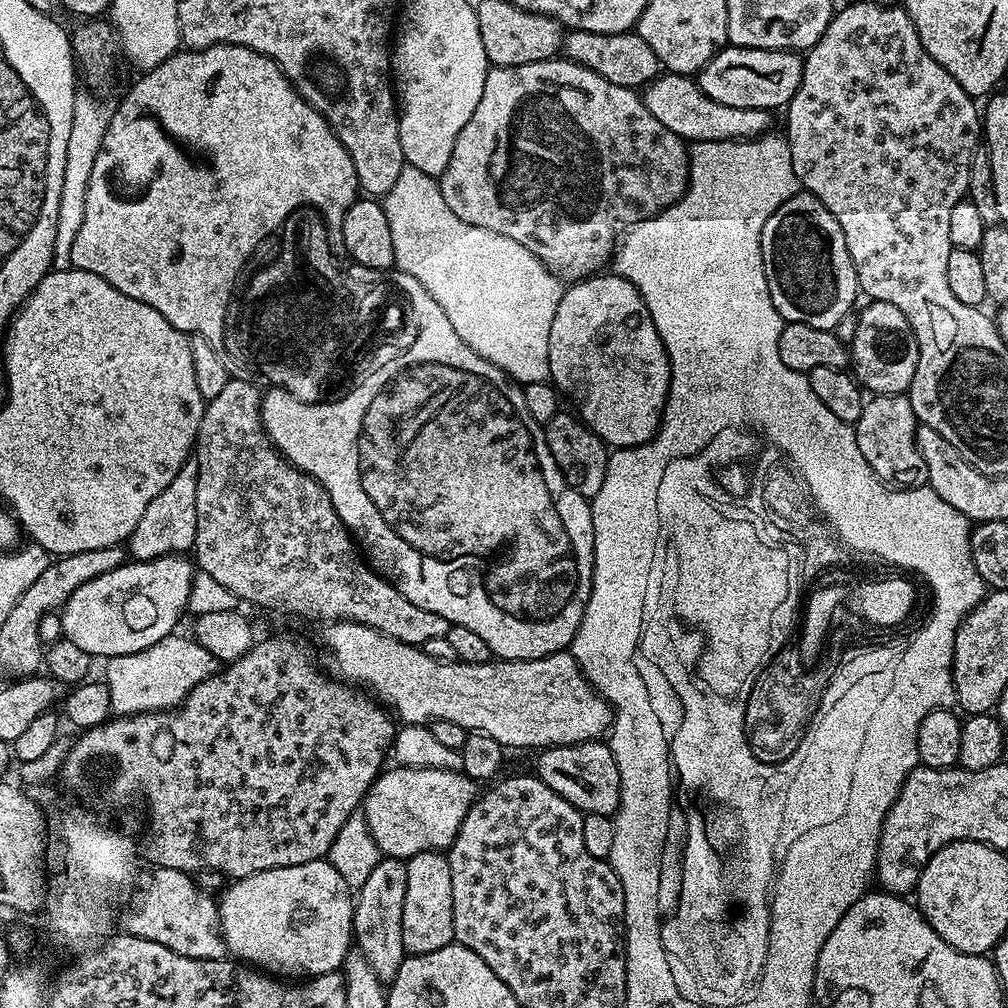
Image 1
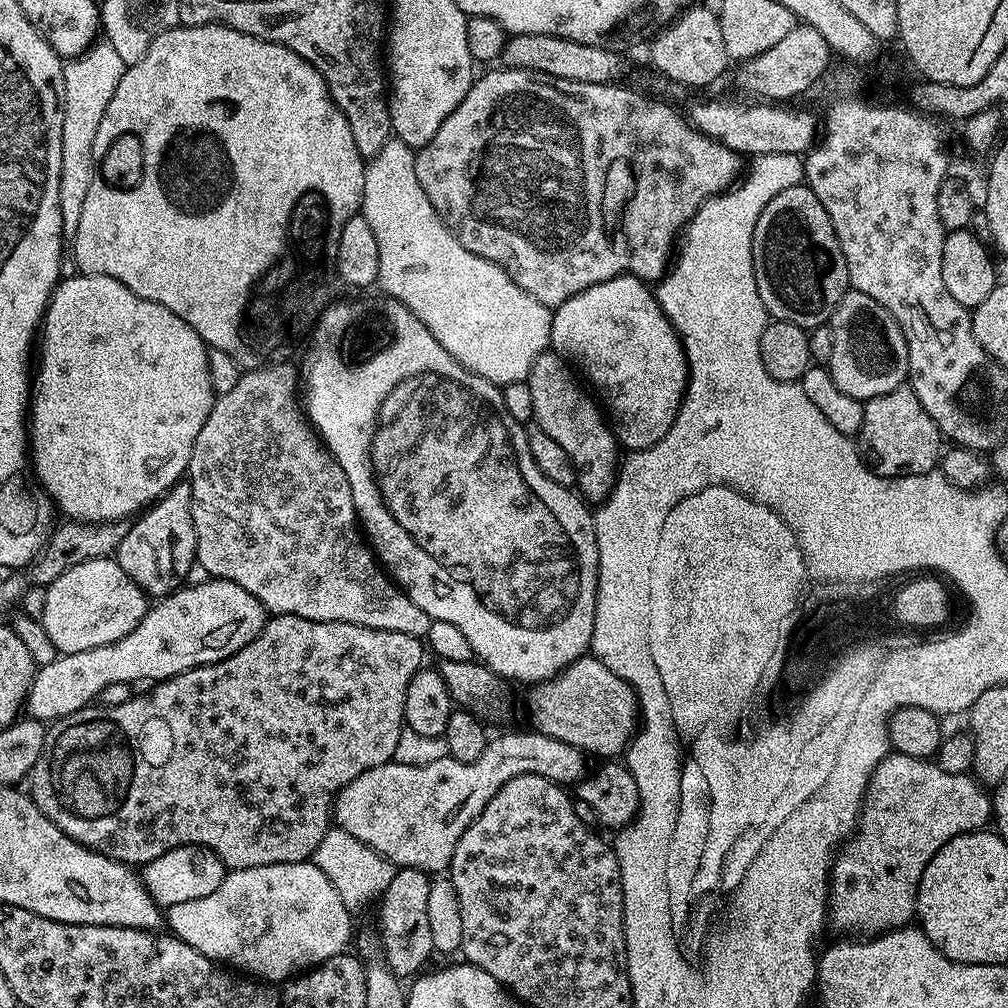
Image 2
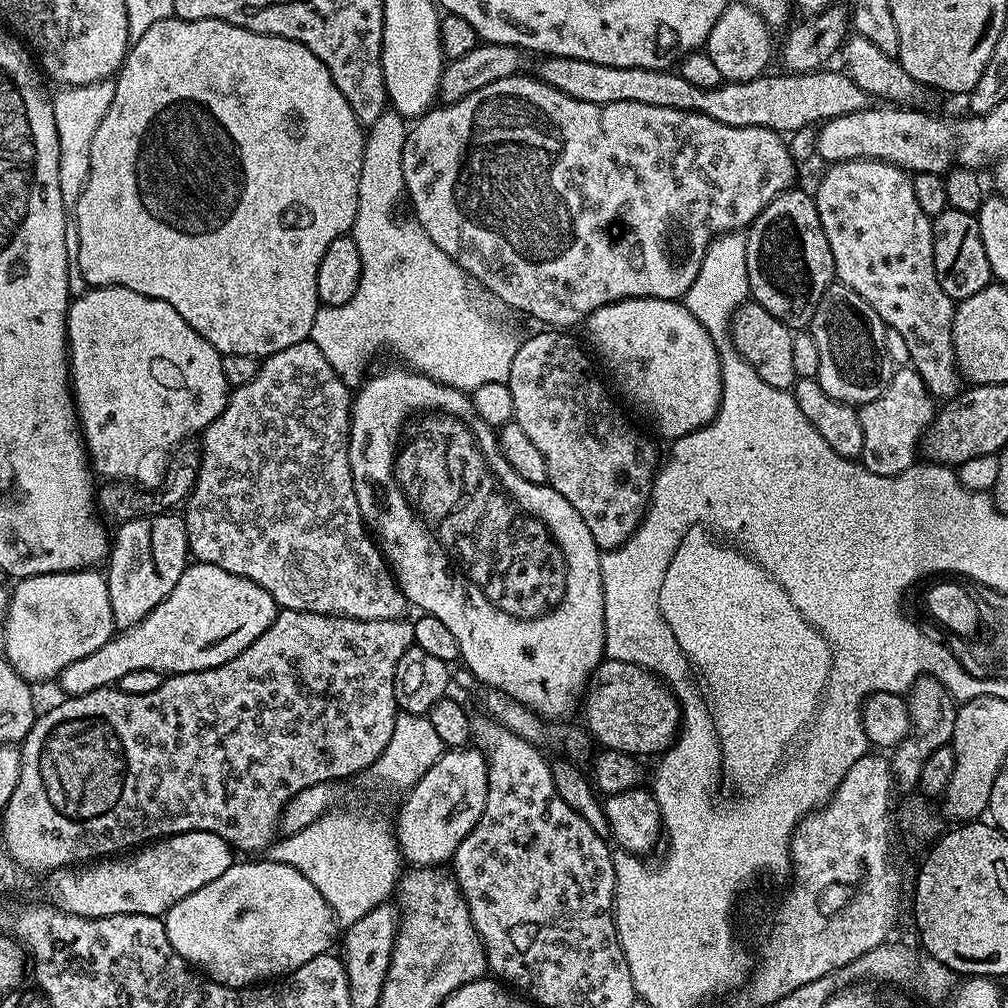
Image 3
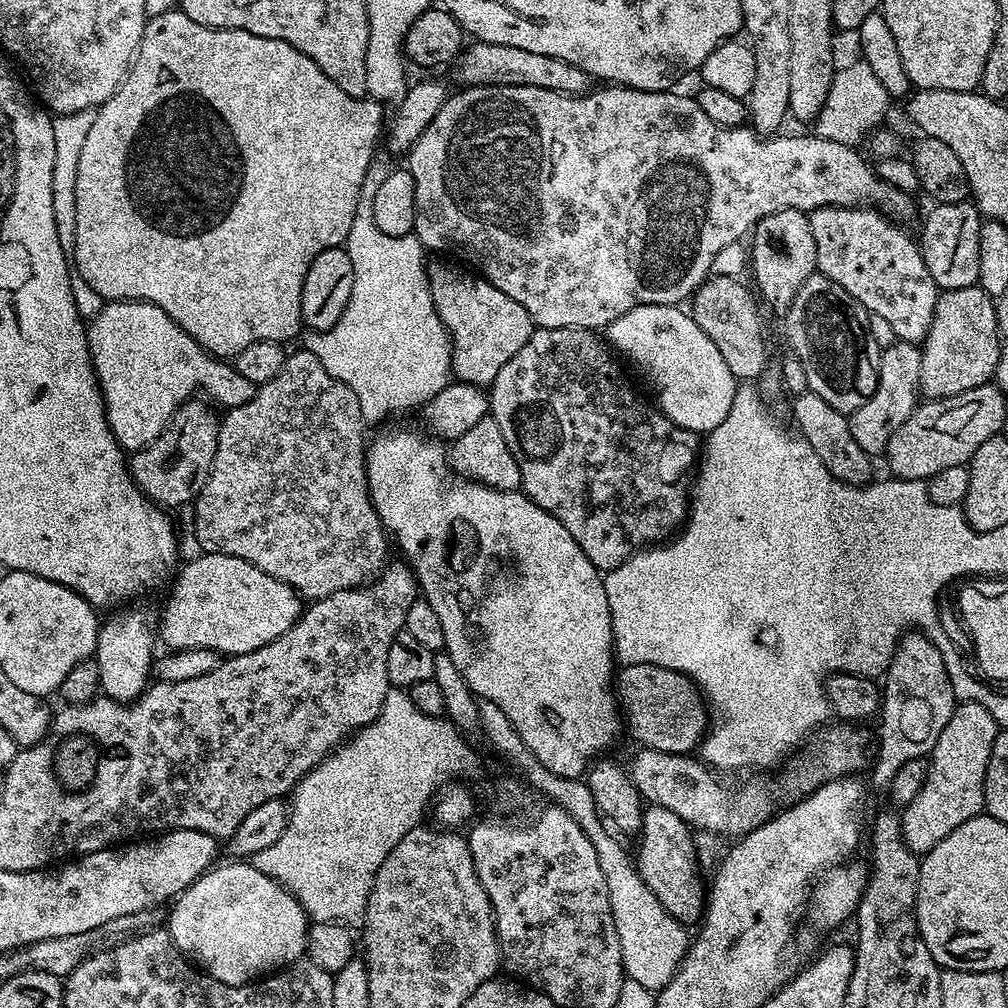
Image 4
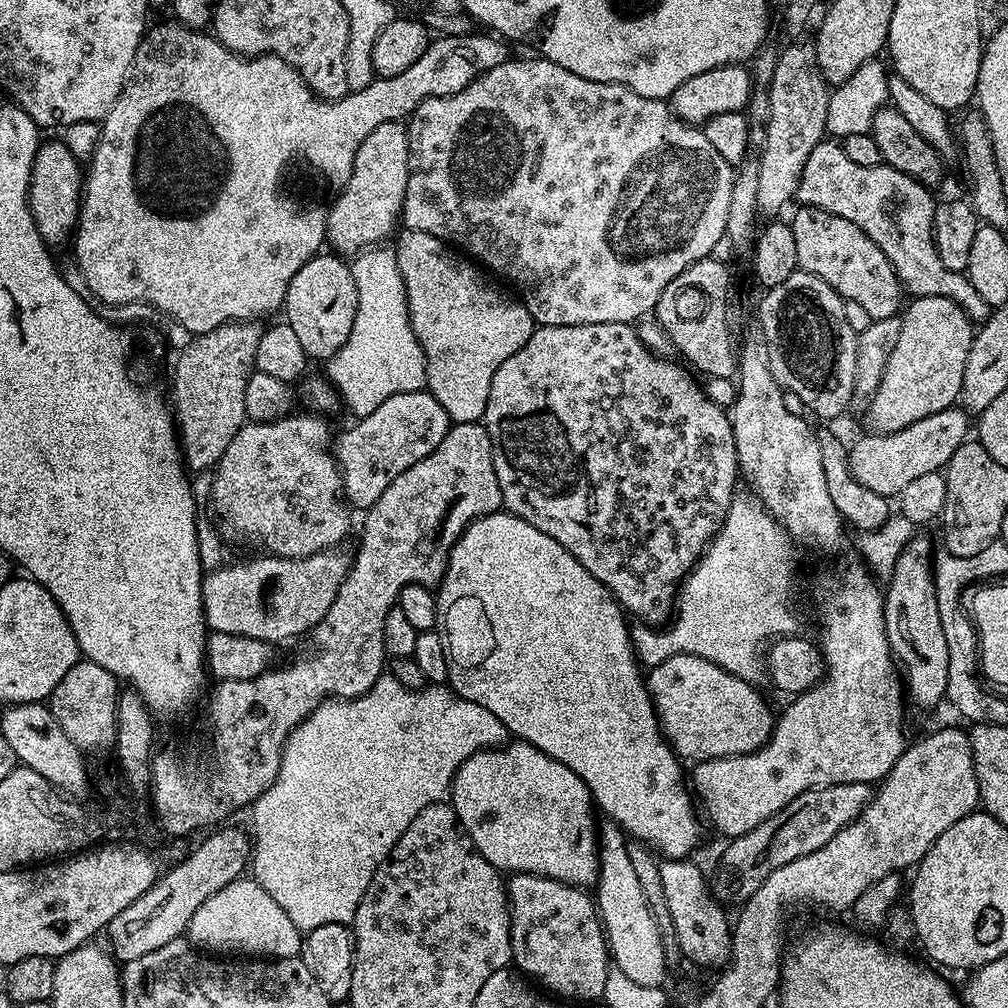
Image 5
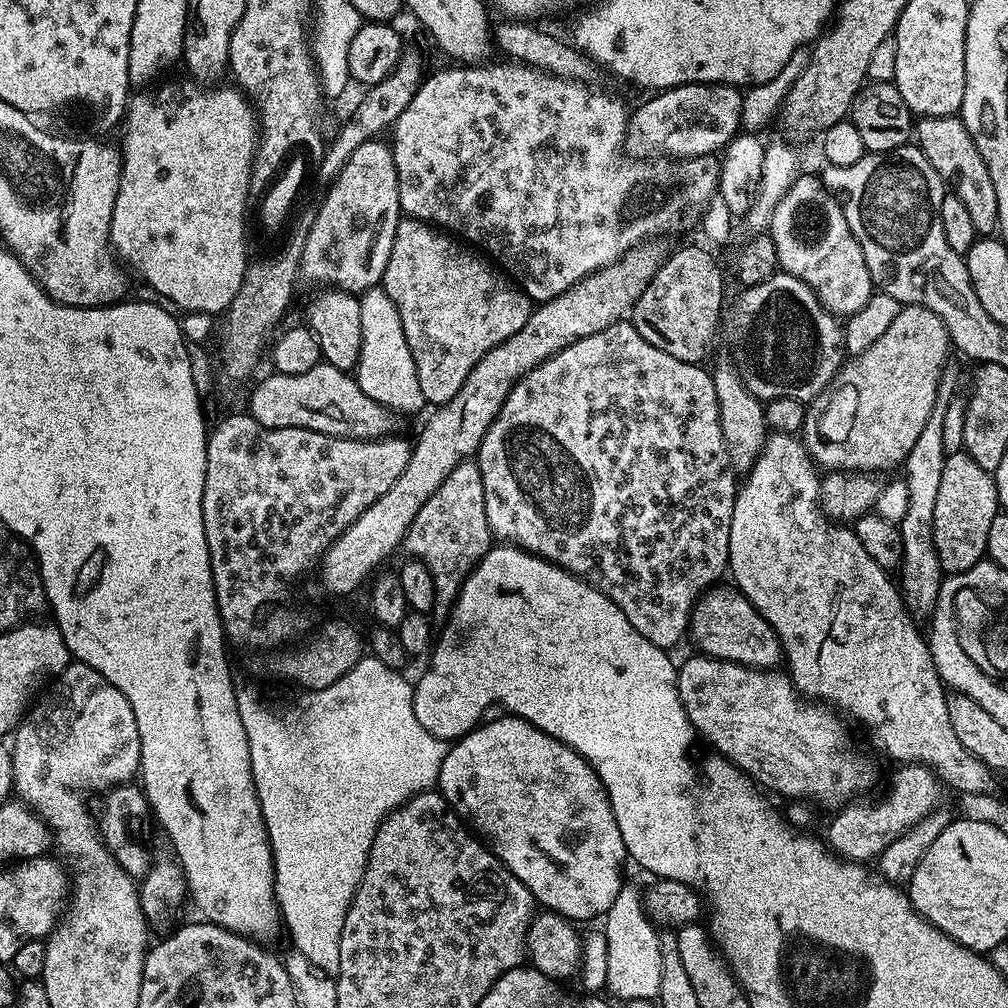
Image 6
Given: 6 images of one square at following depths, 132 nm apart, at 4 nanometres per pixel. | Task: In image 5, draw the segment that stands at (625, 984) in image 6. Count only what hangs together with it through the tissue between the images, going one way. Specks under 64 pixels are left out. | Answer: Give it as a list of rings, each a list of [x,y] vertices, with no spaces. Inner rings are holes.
[[[605,819],[598,828],[598,843],[600,871],[594,885],[594,899],[608,941],[611,963],[633,982],[652,986],[652,952],[664,952],[662,938],[652,936],[652,927],[658,930],[658,926],[654,914],[650,914],[650,906],[646,906],[646,894],[642,894],[642,886],[638,886],[634,866],[630,866],[626,833],[620,825]]]

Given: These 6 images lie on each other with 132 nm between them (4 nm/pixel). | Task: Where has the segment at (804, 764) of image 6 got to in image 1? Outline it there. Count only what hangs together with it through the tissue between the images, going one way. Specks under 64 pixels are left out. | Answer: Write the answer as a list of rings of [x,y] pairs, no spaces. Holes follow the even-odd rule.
[[[351,620],[332,622],[325,628],[328,628],[324,632],[324,644],[328,647],[329,669],[327,668],[327,671],[331,673],[335,679],[345,684],[359,686],[361,689],[367,690],[401,725],[420,724],[428,726],[431,725],[434,720],[452,722],[454,726],[464,729],[464,731],[469,734],[480,732],[483,736],[494,738],[494,742],[503,744],[505,749],[508,750],[512,750],[512,748],[536,748],[535,750],[543,750],[557,744],[581,744],[587,740],[601,739],[612,727],[612,713],[614,711],[612,705],[602,699],[602,697],[592,689],[592,684],[582,674],[582,670],[578,666],[576,659],[572,656],[571,651],[555,652],[549,656],[534,658],[533,660],[502,660],[493,658],[486,664],[466,664],[450,660],[435,660],[424,653],[420,646],[407,644],[406,642],[398,642],[398,638],[382,634],[378,630],[374,630],[365,624],[354,624]]]

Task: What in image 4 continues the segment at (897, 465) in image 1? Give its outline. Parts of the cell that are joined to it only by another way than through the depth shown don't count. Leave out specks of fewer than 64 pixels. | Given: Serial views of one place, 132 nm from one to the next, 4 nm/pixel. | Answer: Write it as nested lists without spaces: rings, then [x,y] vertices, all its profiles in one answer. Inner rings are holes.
[[[896,340],[878,356],[876,366],[876,389],[857,412],[848,416],[850,434],[854,434],[854,442],[862,446],[868,455],[876,458],[888,447],[888,440],[896,433],[898,426],[910,418],[910,414],[918,407],[918,393],[920,392],[920,353],[921,349],[914,344],[907,344],[904,340]]]

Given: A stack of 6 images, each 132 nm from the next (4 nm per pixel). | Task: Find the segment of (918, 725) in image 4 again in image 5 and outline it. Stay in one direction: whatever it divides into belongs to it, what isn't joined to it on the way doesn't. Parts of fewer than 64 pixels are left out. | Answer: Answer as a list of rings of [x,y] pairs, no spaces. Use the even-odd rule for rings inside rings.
[[[913,535],[907,546],[900,551],[892,575],[887,577],[884,592],[884,621],[886,636],[890,642],[892,655],[902,669],[902,680],[906,685],[906,696],[920,708],[932,708],[939,700],[948,695],[948,679],[950,678],[950,646],[946,642],[946,634],[942,630],[942,618],[938,614],[938,598],[936,597],[936,578],[934,575],[934,555],[932,556],[932,540],[928,536]]]

